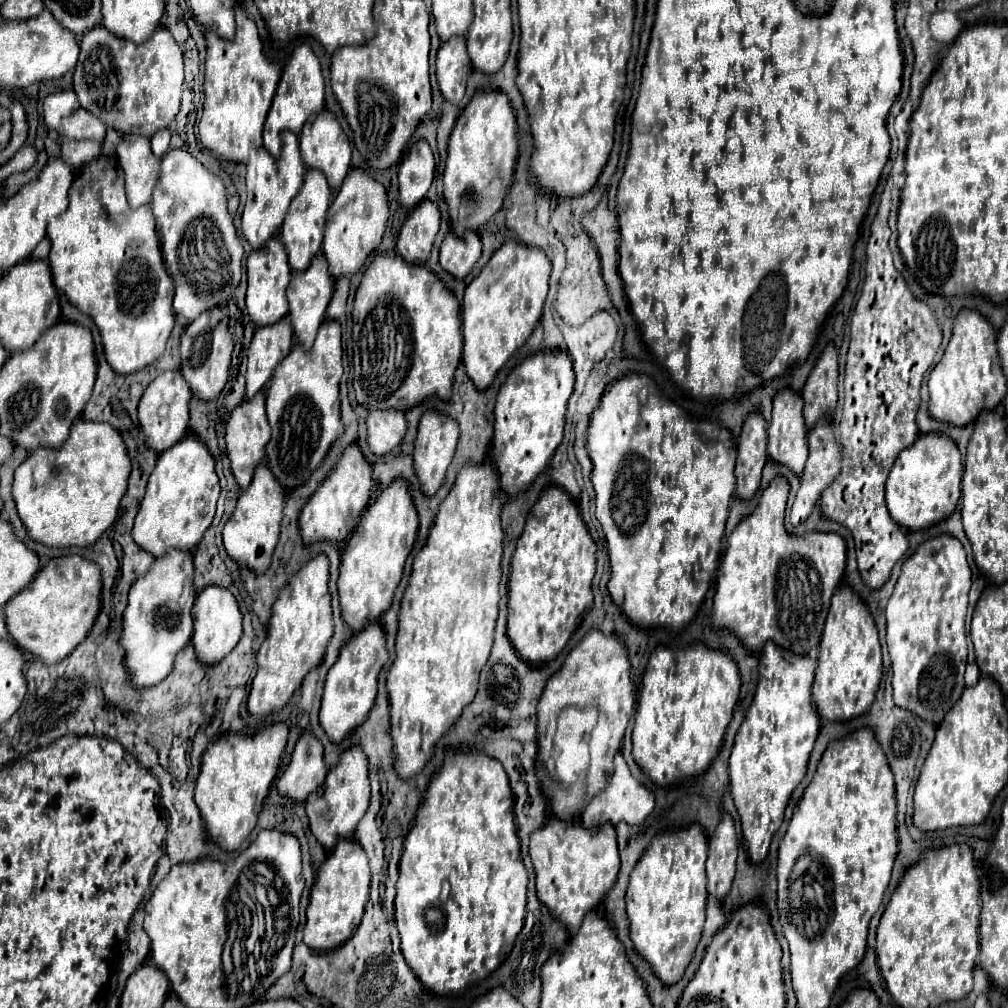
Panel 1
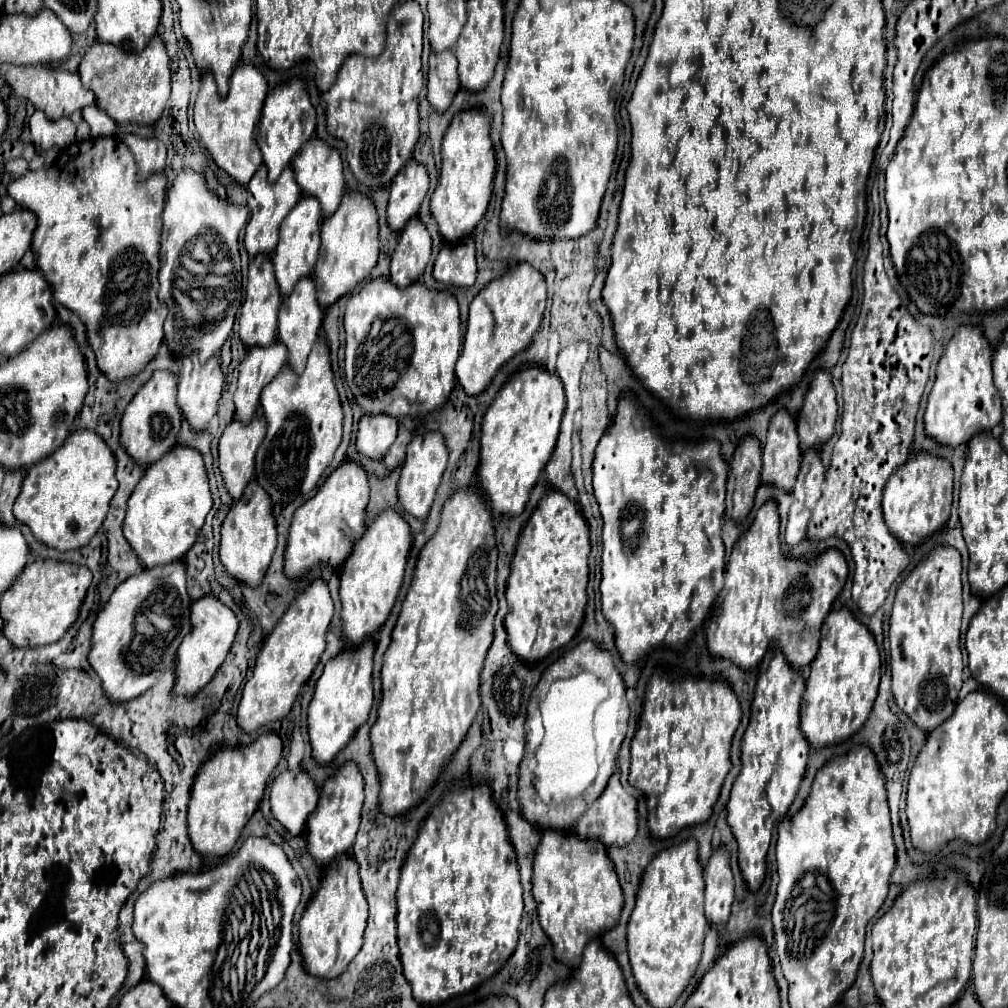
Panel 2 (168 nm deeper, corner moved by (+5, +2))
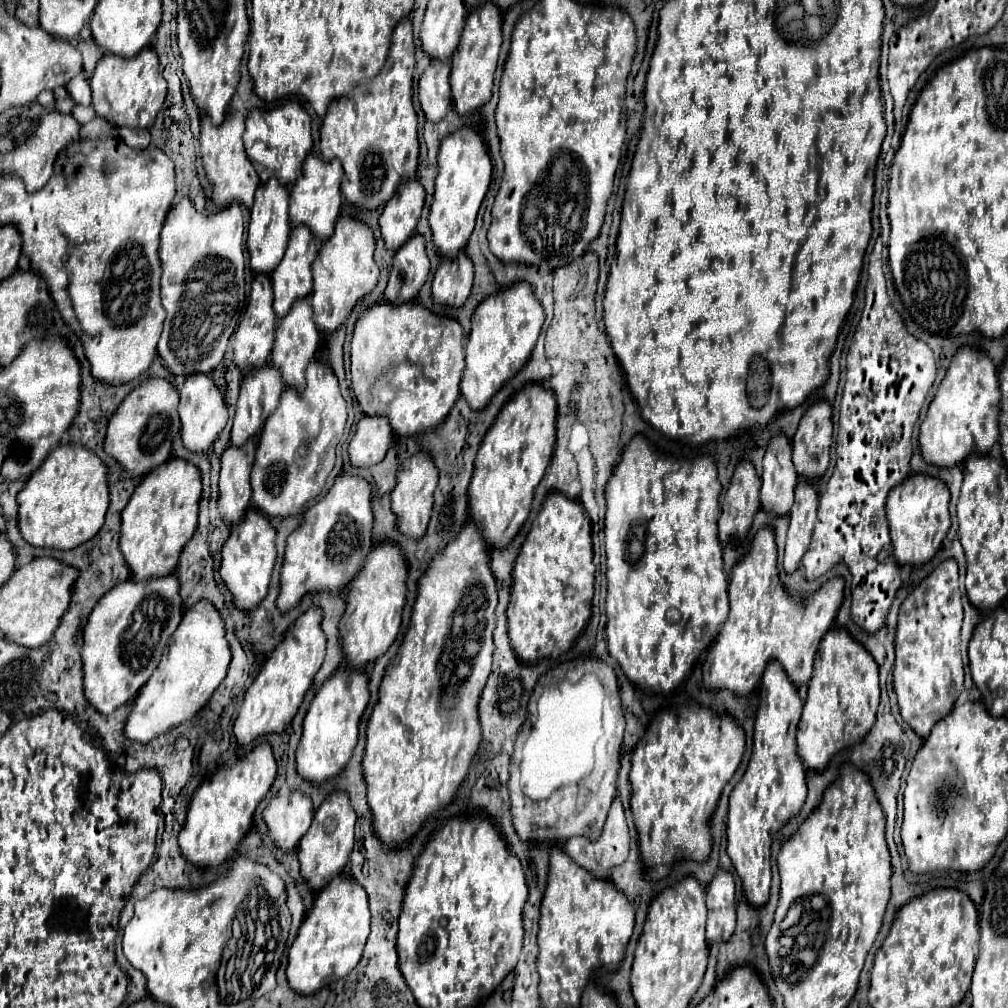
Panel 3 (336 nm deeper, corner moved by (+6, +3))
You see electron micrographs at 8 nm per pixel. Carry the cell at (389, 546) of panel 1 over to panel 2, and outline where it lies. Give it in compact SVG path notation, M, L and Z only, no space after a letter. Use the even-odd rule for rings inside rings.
M387 509L379 515L365 531L365 535L357 541L355 551L341 567L341 621L343 621L343 635L357 647L363 641L371 639L387 621L399 589L403 585L405 563L411 547L411 531L407 521L397 513Z

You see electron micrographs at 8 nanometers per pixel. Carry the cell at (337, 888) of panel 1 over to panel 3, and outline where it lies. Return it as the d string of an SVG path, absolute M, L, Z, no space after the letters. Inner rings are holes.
M336 876L316 896L314 908L302 922L288 952L288 982L296 992L316 992L348 976L362 956L370 932L368 896L354 878Z

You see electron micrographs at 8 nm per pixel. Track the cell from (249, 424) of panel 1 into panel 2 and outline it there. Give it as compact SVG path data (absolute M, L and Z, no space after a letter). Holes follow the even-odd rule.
M253 417L249 425L233 419L219 439L219 471L227 493L235 501L243 495L243 489L253 479L255 453L265 437L265 431L267 423L263 417Z

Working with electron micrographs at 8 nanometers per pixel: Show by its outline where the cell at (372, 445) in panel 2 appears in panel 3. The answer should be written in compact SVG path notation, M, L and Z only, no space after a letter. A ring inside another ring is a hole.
M362 416L356 424L356 432L348 446L352 466L378 464L386 456L392 438L394 432L386 416Z

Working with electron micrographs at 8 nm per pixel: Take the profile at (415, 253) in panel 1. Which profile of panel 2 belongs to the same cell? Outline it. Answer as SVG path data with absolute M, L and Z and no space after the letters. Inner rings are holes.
M413 217L399 233L397 247L391 255L391 281L397 287L407 287L423 275L431 257L431 237L427 227Z

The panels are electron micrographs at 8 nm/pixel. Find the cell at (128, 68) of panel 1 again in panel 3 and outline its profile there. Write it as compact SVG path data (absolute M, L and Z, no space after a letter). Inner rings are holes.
M144 48L138 56L130 58L130 60L122 60L120 56L114 56L114 54L104 54L98 64L96 64L96 70L90 78L90 88L92 88L92 96L94 96L94 110L100 118L108 120L114 128L120 128L120 126L128 126L128 128L148 128L154 124L156 120L156 114L160 112L162 104L164 104L164 98L166 98L166 80L162 78L160 70L160 60L158 60L158 54L154 52L154 48Z

